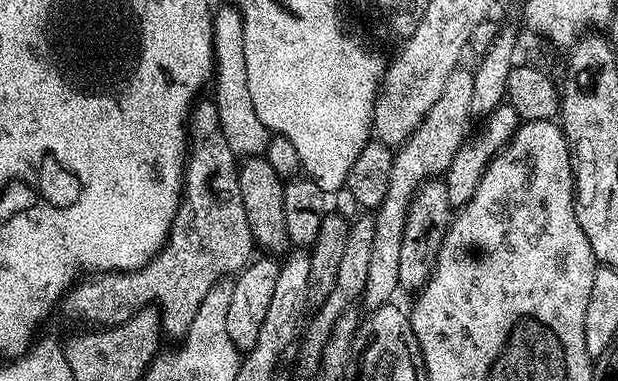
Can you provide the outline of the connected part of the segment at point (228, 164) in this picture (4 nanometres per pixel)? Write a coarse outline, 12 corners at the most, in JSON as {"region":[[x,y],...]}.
{"region":[[217,105],[192,107],[183,197],[136,271],[80,278],[69,314],[129,321],[159,299],[187,334],[256,250]]}

